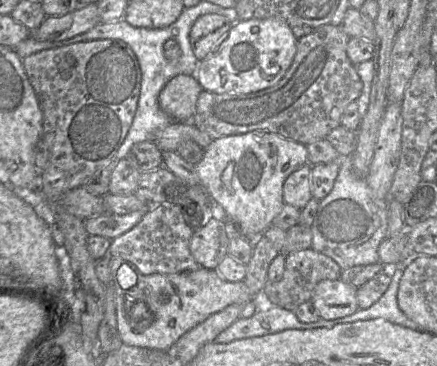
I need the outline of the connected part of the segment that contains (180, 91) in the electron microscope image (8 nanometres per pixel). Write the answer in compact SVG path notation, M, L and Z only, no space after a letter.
M177 75L163 87L158 102L161 110L175 122L191 123L203 88L193 75Z

